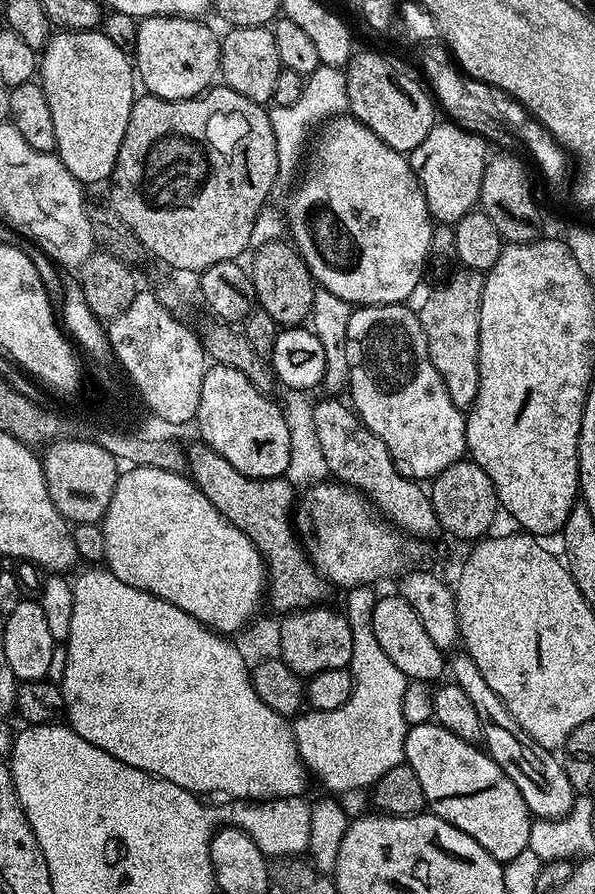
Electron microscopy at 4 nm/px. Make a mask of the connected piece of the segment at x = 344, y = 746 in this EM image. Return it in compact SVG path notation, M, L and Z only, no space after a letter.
M356 584L347 589L346 615L348 625L352 631L352 663L350 671L353 686L350 698L339 707L330 712L317 712L315 710L298 716L293 721L295 742L299 748L300 757L304 760L305 767L316 777L324 782L330 789L327 791L339 794L348 789L367 789L373 787L384 774L396 768L405 761L405 734L408 721L404 714L404 698L406 688L409 687L407 676L390 662L386 650L378 646L378 638L374 638L372 615L378 599L377 589L370 584Z

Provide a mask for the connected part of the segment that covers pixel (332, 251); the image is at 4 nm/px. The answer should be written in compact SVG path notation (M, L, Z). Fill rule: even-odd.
M337 114L327 121L328 129L316 140L316 153L308 164L308 173L304 181L292 192L288 200L288 232L291 243L294 245L300 257L306 262L313 281L319 287L325 288L330 294L342 298L347 304L363 306L366 304L402 304L409 298L408 295L420 284L424 276L424 263L428 260L428 251L432 248L432 228L434 221L428 212L428 199L424 196L422 186L414 174L409 157L403 152L394 150L378 138L361 120L351 114Z

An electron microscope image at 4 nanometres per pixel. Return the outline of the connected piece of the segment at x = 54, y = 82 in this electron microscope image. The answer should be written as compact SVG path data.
M60 30L42 49L38 83L44 89L46 102L50 102L50 115L54 118L55 155L81 185L107 181L130 122L130 110L138 99L129 53L114 46L103 31Z

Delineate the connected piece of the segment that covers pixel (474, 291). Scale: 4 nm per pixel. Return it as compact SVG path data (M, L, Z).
M461 267L441 288L436 288L418 308L420 325L426 334L430 362L450 394L450 402L462 410L476 403L478 394L478 334L485 273Z

